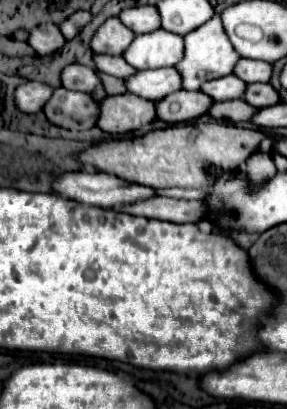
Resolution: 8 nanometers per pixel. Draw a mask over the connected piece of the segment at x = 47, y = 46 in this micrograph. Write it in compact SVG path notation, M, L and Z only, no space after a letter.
M44 22L42 26L36 26L28 34L28 44L36 50L38 56L52 54L54 50L60 50L64 46L64 36L60 34L58 26L52 22Z

